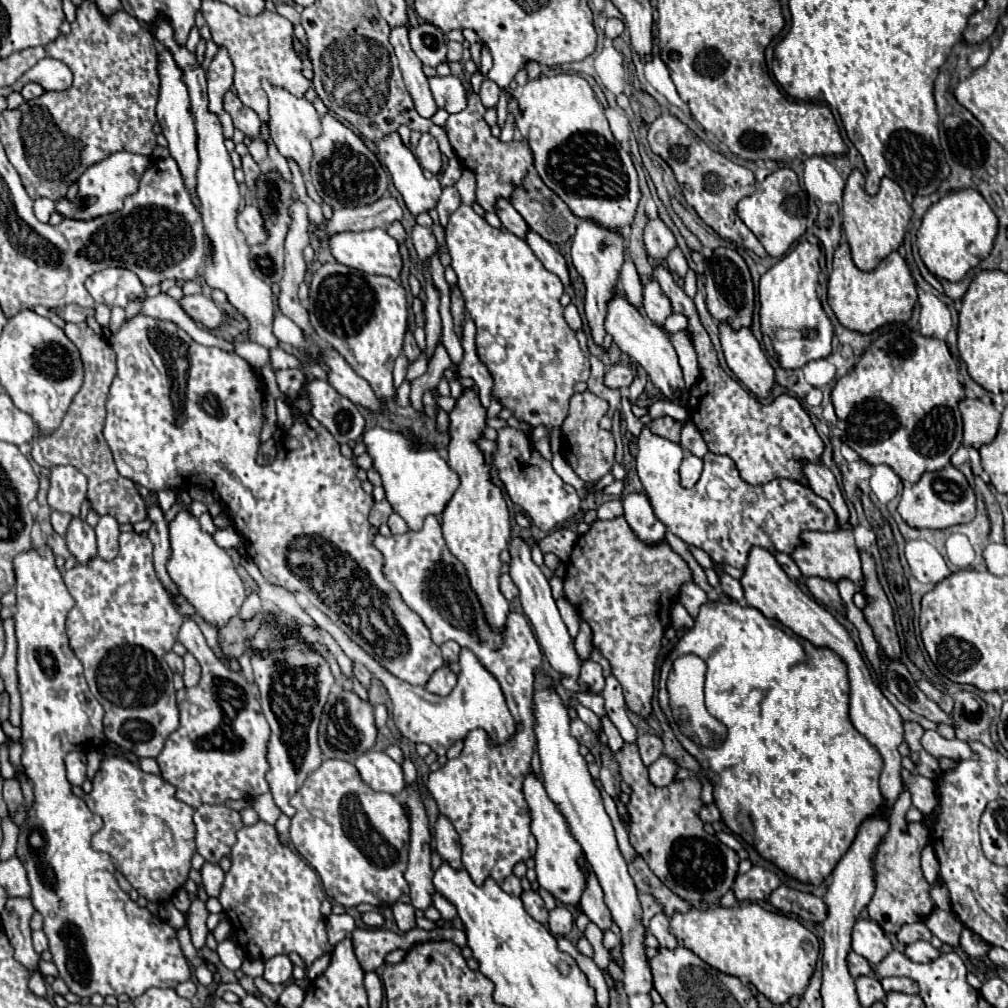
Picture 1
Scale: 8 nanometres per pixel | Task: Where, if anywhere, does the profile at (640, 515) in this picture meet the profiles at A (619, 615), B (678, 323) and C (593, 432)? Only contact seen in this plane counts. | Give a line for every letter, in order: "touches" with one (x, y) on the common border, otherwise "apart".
A: touches (637, 535)
B: apart
C: apart

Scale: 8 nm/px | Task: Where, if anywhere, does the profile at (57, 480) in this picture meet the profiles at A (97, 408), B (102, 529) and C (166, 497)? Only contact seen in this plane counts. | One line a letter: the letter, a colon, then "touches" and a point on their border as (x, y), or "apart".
A: touches (79, 472)
B: apart
C: apart

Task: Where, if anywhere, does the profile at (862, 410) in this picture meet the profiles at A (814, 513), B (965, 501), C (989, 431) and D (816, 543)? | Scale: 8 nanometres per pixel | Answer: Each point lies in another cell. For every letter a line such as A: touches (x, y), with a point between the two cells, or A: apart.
A: apart
B: touches (926, 472)
C: touches (962, 419)
D: apart

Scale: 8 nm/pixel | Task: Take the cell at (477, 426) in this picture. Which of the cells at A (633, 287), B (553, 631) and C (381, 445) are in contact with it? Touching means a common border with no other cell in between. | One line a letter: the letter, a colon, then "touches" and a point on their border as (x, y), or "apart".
A: apart
B: touches (509, 539)
C: touches (455, 489)

